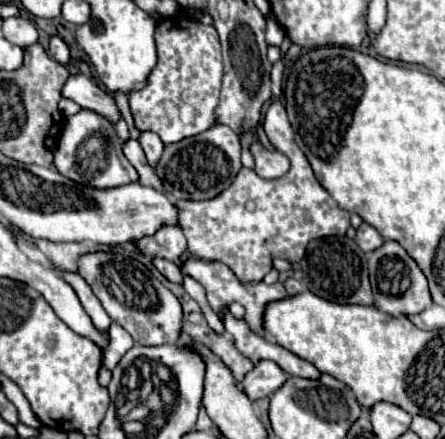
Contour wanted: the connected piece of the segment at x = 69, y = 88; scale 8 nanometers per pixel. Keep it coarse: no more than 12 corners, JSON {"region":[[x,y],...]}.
{"region":[[83,73],[71,75],[63,97],[117,121],[113,95]]}

